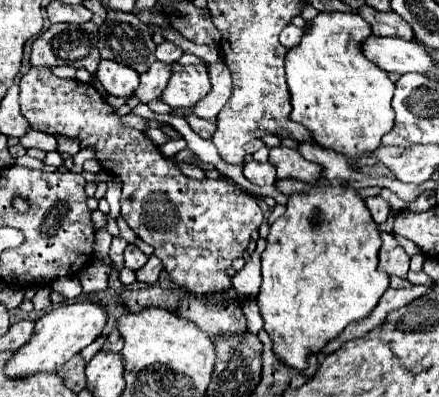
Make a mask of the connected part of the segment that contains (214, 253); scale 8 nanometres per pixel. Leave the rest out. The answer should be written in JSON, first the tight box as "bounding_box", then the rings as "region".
{"bounding_box":[20,67,264,295],"region":[[[32,67],[20,79],[20,107],[22,115],[28,119],[32,129],[44,131],[48,135],[66,135],[82,141],[82,147],[92,145],[96,149],[96,159],[102,167],[118,175],[124,183],[122,187],[122,217],[134,229],[134,233],[148,245],[154,247],[154,255],[164,263],[164,269],[182,291],[192,295],[220,295],[232,287],[232,277],[226,273],[234,259],[244,257],[250,243],[252,231],[260,229],[264,223],[264,213],[256,199],[242,193],[236,185],[220,179],[192,179],[178,171],[160,149],[146,137],[144,131],[124,127],[120,117],[114,117],[114,109],[102,99],[102,95],[90,83],[76,79],[60,79],[48,67]]]}

